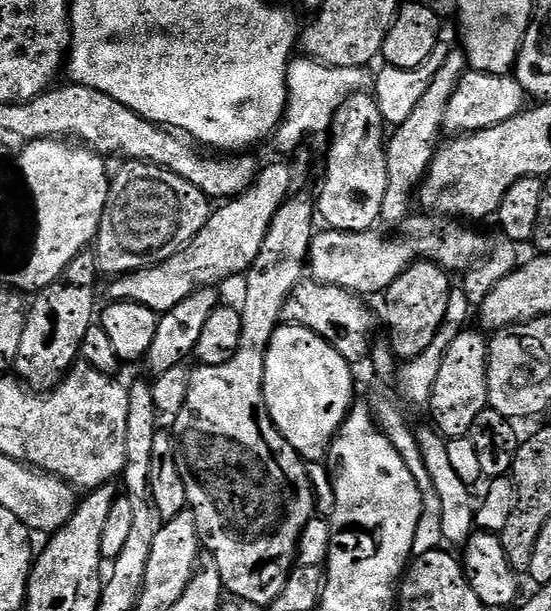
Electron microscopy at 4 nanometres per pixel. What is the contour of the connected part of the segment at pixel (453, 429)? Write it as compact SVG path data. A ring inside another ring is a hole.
M478 329L459 334L443 350L441 370L437 372L437 384L433 384L429 411L434 429L444 439L466 438L473 428L473 420L488 409L487 405L487 347L488 339Z

